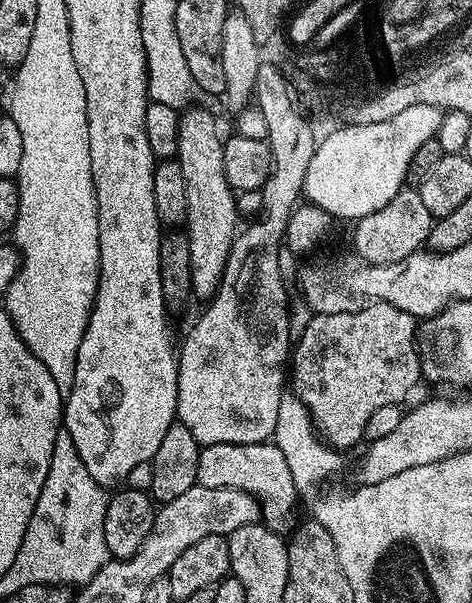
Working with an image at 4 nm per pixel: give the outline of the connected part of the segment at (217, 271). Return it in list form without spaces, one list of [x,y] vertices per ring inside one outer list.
[[[188,108],[179,115],[177,128],[177,148],[174,161],[182,168],[186,180],[186,204],[188,221],[186,233],[190,244],[191,293],[201,300],[216,295],[216,289],[226,268],[226,260],[232,251],[232,245],[238,233],[236,226],[237,191],[226,180],[224,164],[225,139],[220,138],[216,127],[216,118],[208,110]]]

